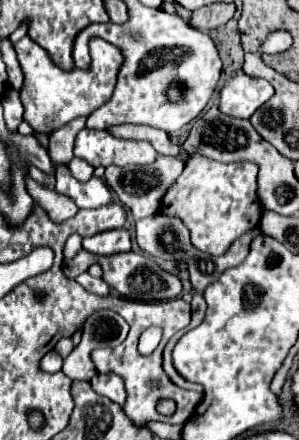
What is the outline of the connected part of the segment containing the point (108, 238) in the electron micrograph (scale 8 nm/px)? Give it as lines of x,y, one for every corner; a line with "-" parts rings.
126,228
122,230
106,230
102,234
94,234
90,238
84,238
82,242
84,250
96,254
96,256
110,256
118,252
130,252
130,234

